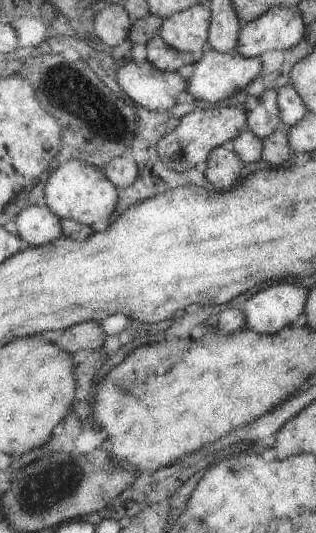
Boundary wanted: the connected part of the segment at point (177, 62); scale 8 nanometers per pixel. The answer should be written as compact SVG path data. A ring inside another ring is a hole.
M155 35L144 45L147 50L146 61L160 71L176 72L181 66L195 62L198 57L196 54L179 52L167 46L159 35Z

